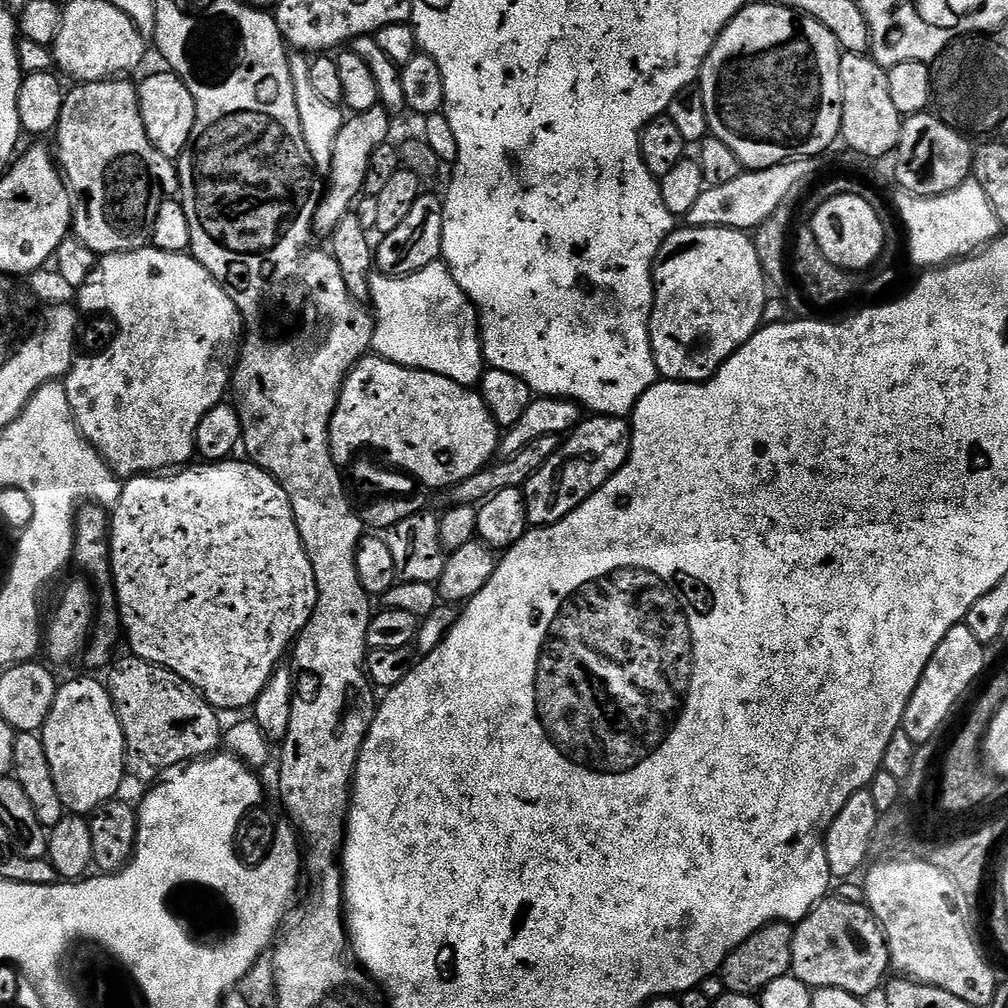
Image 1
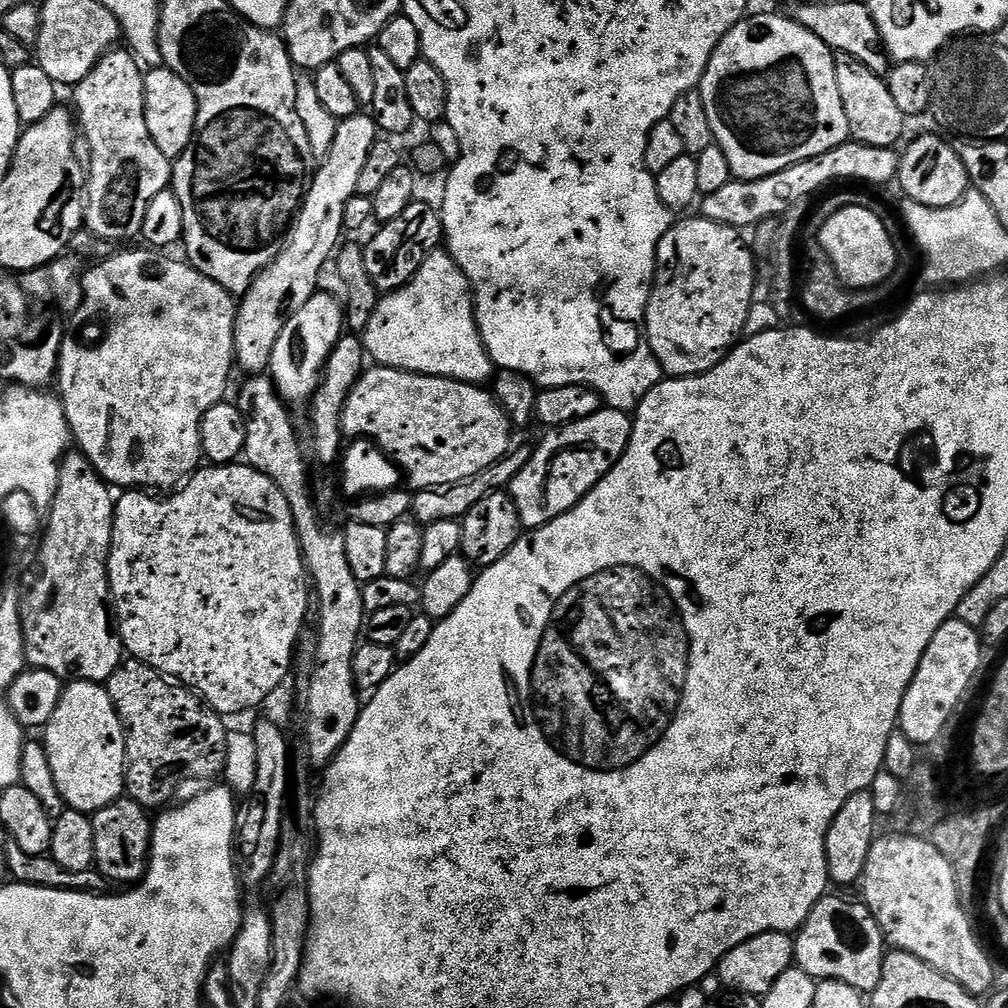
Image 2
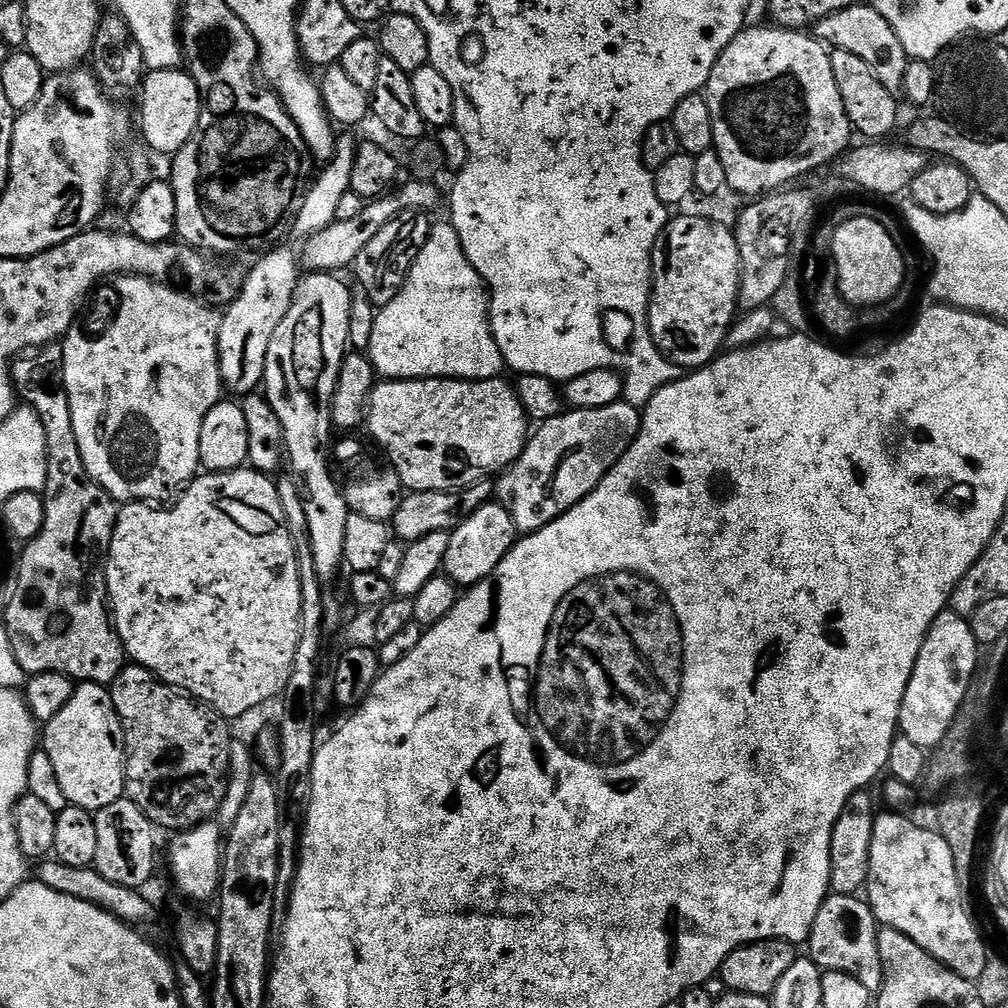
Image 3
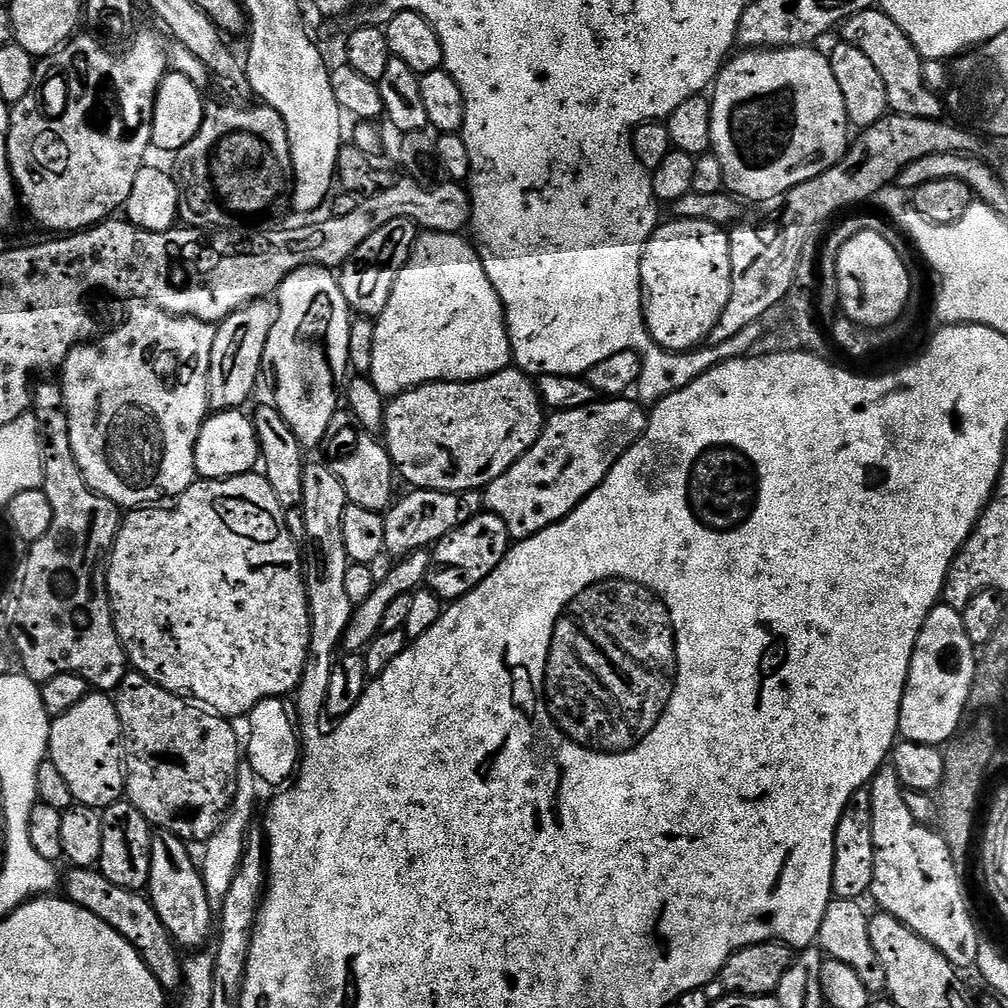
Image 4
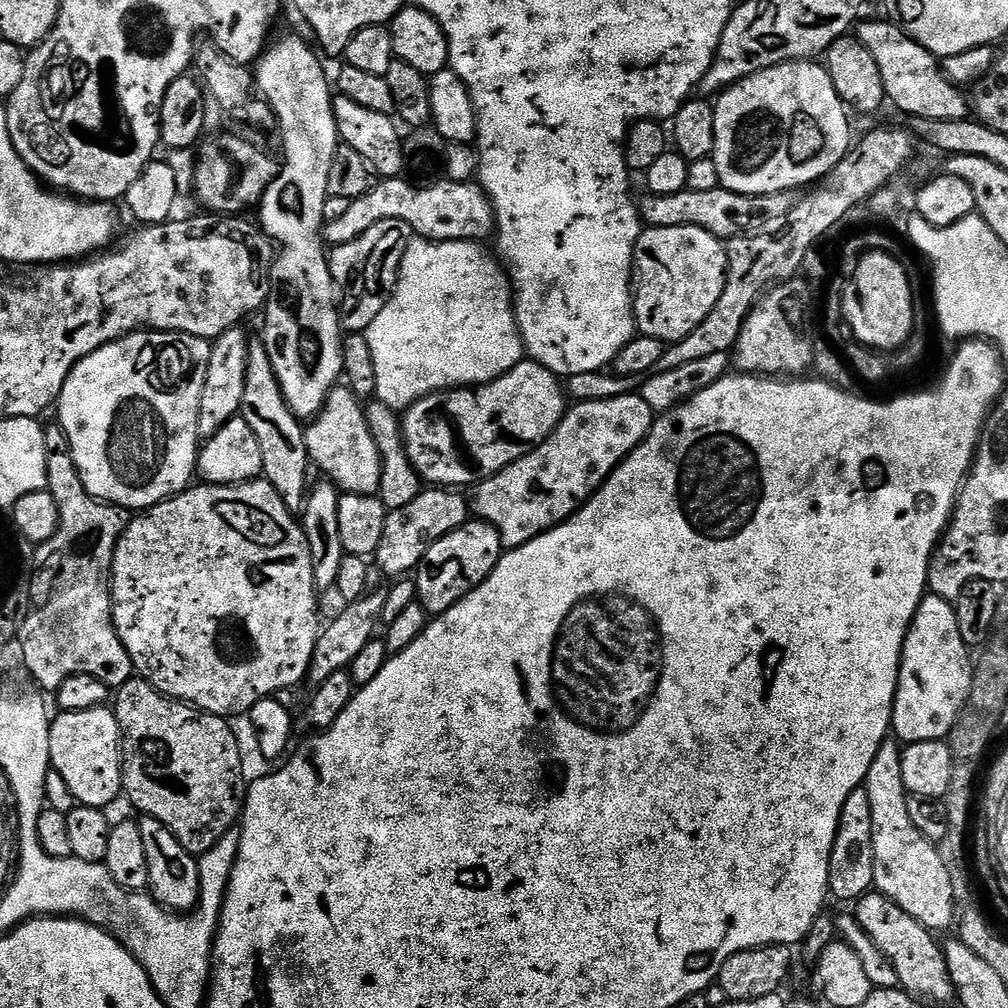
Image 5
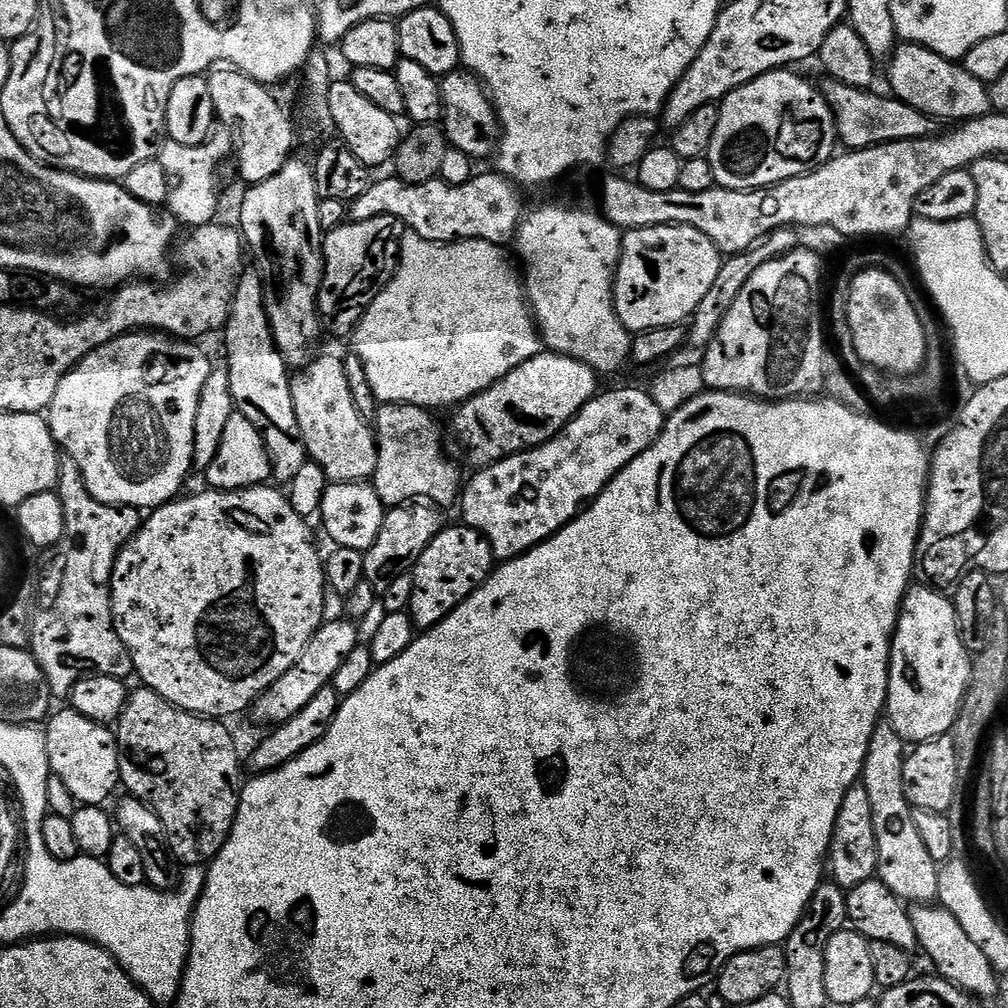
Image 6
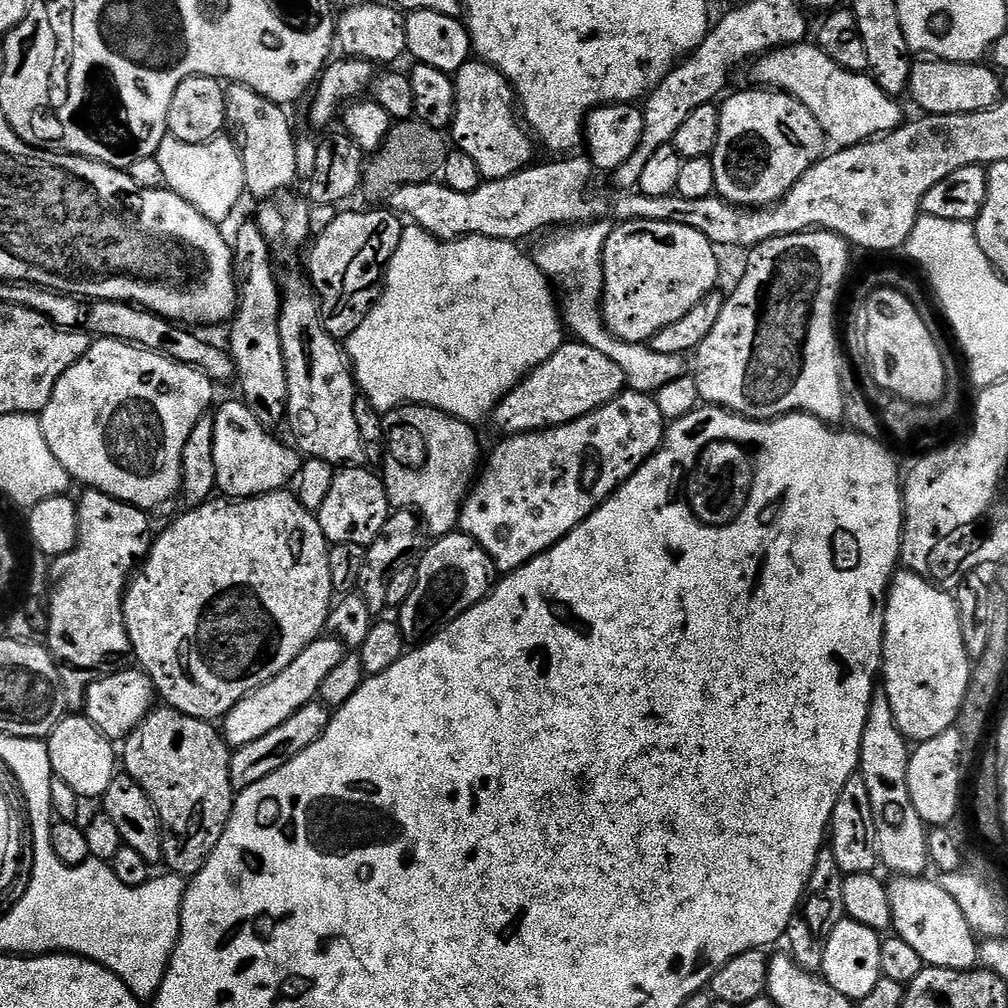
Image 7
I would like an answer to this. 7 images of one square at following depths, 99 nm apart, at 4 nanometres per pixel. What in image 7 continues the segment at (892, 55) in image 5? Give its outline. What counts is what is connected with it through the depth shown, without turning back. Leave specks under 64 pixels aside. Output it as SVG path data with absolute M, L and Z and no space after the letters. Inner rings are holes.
M920 58L913 63L908 79L907 95L921 109L921 113L930 116L946 114L974 114L990 110L1001 99L1000 80L997 69L984 62L974 64L955 64L949 60Z

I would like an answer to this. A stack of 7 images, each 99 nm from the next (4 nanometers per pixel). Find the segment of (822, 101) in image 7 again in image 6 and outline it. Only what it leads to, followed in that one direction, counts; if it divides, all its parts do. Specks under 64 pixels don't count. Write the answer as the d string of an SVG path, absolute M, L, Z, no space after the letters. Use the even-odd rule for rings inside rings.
M829 79L828 85L823 85L822 91L826 102L832 107L836 119L836 135L844 140L849 149L870 148L873 144L889 144L899 140L913 140L923 136L933 135L937 131L937 121L931 116L914 110L914 106L906 106L891 95L879 96L876 90L851 88L839 84L837 80Z

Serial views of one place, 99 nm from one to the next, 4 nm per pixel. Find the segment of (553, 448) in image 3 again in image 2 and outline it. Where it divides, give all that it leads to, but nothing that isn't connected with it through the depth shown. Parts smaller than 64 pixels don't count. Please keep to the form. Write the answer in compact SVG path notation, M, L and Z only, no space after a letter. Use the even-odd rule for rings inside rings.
M604 406L600 411L590 414L590 418L582 418L578 422L551 429L547 433L548 437L532 448L530 462L526 462L522 474L518 474L518 478L514 478L510 485L510 495L514 506L518 506L521 525L531 530L549 524L554 518L569 512L586 493L594 490L594 486L598 486L600 479L620 461L622 454L628 449L632 422L633 417L629 413Z

